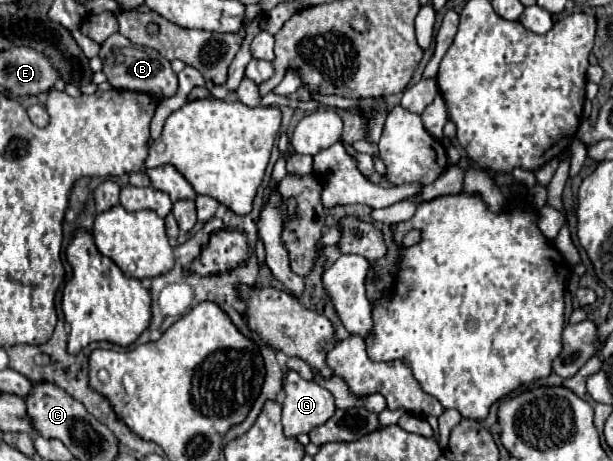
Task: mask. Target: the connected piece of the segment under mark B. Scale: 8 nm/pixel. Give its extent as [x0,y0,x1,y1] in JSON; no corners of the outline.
[99,33,177,99]

